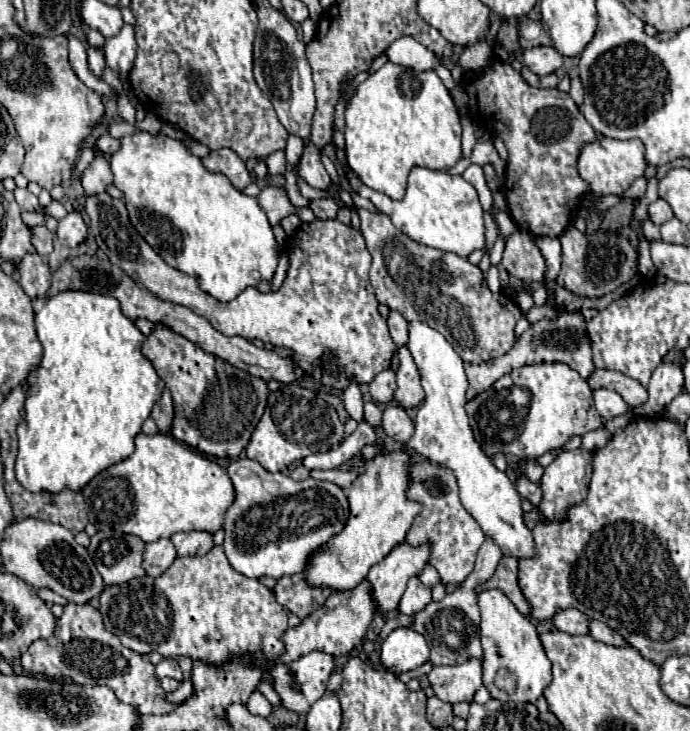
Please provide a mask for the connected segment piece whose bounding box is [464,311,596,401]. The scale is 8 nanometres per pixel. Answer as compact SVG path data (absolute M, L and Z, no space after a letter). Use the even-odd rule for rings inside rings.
M562 311L558 315L558 319L554 321L538 321L534 325L530 325L530 329L518 339L518 343L502 357L482 363L482 365L472 365L466 363L466 377L468 377L468 401L474 399L478 393L484 393L496 379L500 379L502 375L510 373L516 367L522 365L530 365L530 363L540 363L540 361L562 361L566 365L570 365L574 371L578 371L584 379L590 377L590 373L594 373L594 363L592 363L592 353L590 353L590 343L584 337L586 333L586 323L582 319L580 311Z

